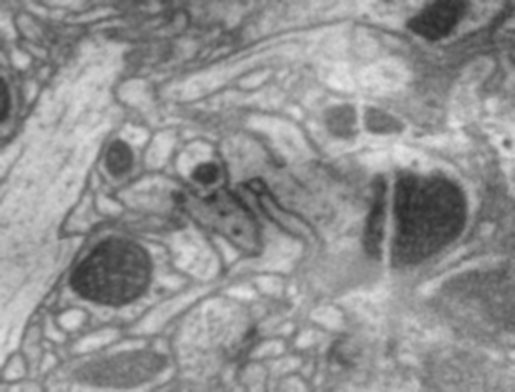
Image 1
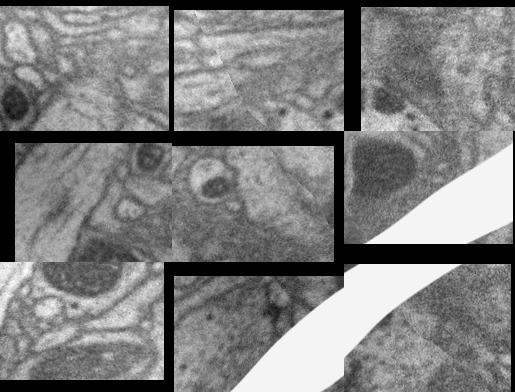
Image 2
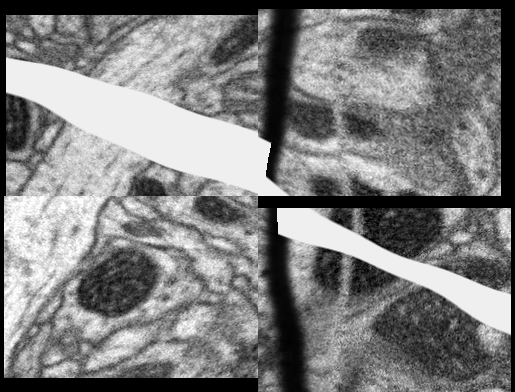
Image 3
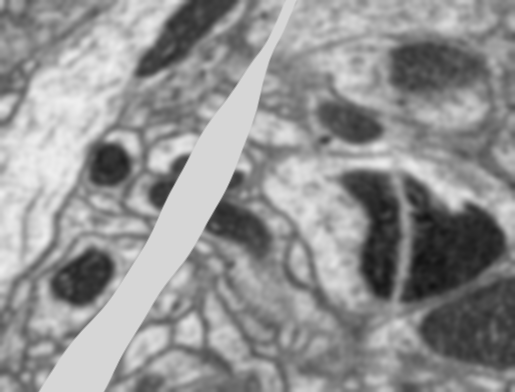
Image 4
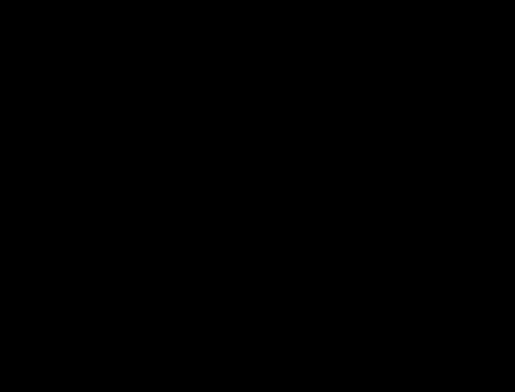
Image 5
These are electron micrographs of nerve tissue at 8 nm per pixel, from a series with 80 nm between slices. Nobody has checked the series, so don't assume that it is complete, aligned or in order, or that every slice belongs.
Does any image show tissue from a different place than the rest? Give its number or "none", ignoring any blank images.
none

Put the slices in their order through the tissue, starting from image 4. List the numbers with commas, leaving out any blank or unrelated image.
4, 3, 1, 2

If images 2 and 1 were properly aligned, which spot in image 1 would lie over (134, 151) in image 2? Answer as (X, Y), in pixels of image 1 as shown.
(103, 146)

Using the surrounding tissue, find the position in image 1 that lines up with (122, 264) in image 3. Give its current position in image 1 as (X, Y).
(113, 259)

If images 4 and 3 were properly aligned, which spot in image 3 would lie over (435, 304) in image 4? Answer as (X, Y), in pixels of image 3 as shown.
(380, 306)

